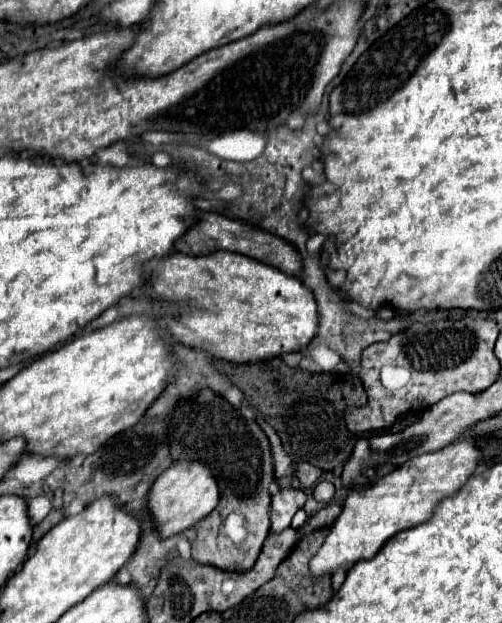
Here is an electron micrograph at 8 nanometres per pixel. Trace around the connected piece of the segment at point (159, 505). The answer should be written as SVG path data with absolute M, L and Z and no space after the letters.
M200 461L176 463L168 467L150 487L148 491L148 513L154 519L154 529L160 539L174 537L190 527L194 527L200 519L204 519L218 503L218 485L210 473L210 469Z

